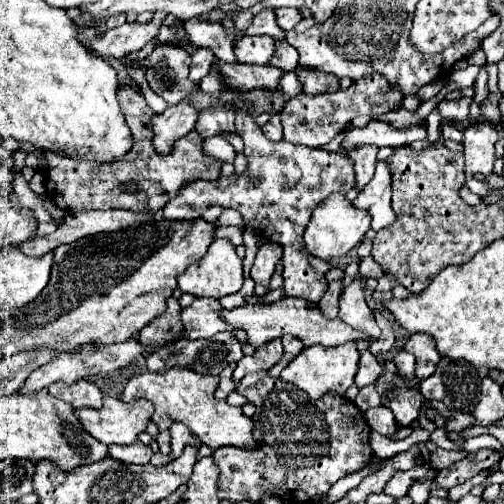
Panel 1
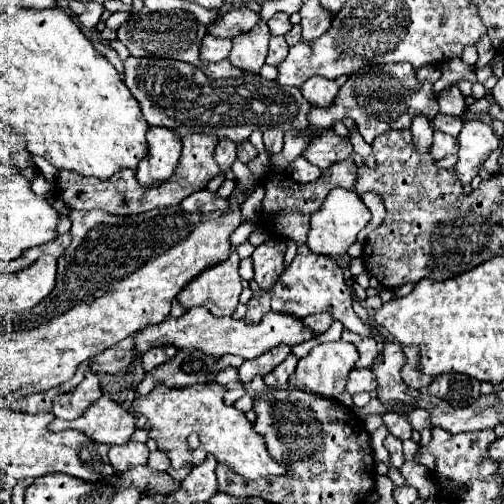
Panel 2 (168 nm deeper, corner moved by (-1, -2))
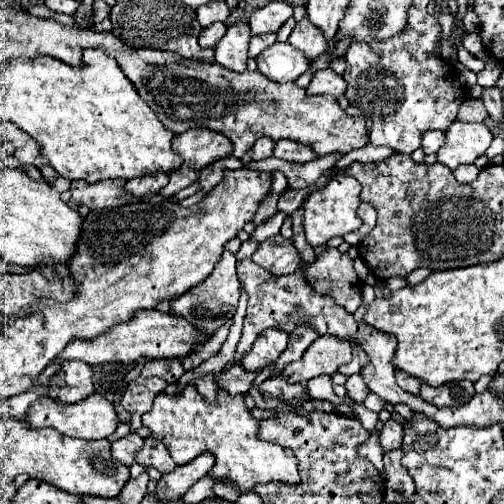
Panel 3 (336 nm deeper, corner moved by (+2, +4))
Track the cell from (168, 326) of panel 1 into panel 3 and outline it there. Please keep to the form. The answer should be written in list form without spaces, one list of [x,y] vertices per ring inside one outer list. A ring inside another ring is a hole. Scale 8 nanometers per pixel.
[[[170,358],[170,360],[148,360],[142,368],[142,376],[150,378],[150,376],[160,376],[168,382],[176,382],[180,376],[184,374],[184,368],[180,364],[180,360]]]

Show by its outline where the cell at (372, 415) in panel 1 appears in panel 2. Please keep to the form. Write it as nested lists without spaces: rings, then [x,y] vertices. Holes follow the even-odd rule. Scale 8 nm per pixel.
[[[389,434],[389,436],[385,438],[383,446],[389,450],[389,460],[391,460],[391,464],[393,464],[395,468],[401,468],[401,466],[403,466],[403,462],[405,462],[401,442],[397,442],[397,438],[393,438],[393,436]]]

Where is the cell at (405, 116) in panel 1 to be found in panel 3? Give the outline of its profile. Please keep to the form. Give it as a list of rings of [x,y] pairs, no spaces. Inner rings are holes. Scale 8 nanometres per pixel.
[[[466,100],[466,104],[462,104],[462,108],[458,110],[456,120],[464,120],[464,122],[482,122],[488,116],[482,100]]]

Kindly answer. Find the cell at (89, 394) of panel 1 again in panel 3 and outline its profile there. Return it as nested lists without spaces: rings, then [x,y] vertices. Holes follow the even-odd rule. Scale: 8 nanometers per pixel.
[[[70,360],[62,362],[62,368],[66,374],[66,386],[62,390],[52,390],[52,398],[56,398],[62,404],[74,404],[84,398],[88,398],[94,392],[92,382],[92,368],[86,362]]]

